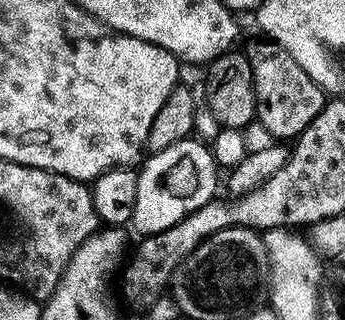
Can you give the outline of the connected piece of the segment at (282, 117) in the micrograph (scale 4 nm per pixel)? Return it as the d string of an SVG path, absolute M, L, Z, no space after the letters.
M269 40L269 42L260 43L253 51L251 50L250 57L253 62L253 73L256 74L257 121L259 125L262 124L265 130L274 137L271 139L280 142L296 140L306 132L308 126L326 109L328 103L327 94L306 74L305 70L296 62L296 59L275 41Z

